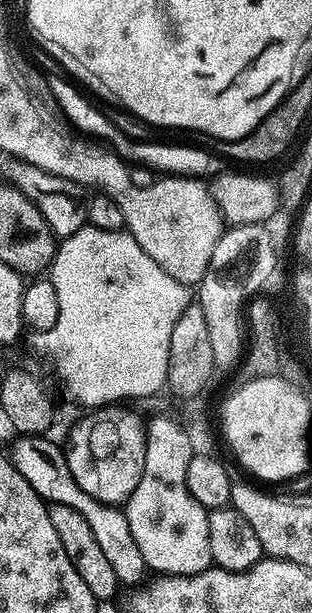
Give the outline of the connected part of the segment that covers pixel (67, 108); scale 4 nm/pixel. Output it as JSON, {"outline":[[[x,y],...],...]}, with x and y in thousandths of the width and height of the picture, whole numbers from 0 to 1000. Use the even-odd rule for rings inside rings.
{"outline":[[[163,122],[157,126],[154,150],[163,158],[173,155],[189,179],[224,194],[228,204],[221,202],[221,207],[247,212],[266,223],[298,225],[362,241],[394,263],[490,274],[497,282],[506,284],[599,290],[683,290],[715,279],[712,266],[718,266],[718,261],[708,253],[689,251],[683,254],[679,250],[657,248],[647,241],[619,241],[609,235],[439,235],[436,230],[413,228],[282,158],[263,157],[276,153],[247,135],[228,134],[208,122],[199,124],[170,126]]]}

